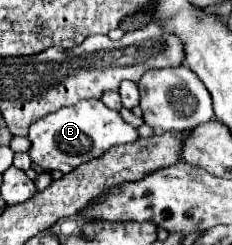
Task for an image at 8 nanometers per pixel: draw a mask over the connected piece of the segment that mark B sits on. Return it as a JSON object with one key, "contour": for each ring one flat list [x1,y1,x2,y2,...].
{"contour":[[95,98,77,102,63,110,53,112,53,114,47,114,39,122,35,122,27,134,27,138,31,142,31,150,29,150,31,160,37,166,41,166,45,172,61,170,63,174,71,172,73,168,77,168,79,164,83,164,91,158,101,156,111,146,135,142,137,136,139,136,137,130,133,126,129,126,119,116,119,112,109,110,101,100,95,100]]}

